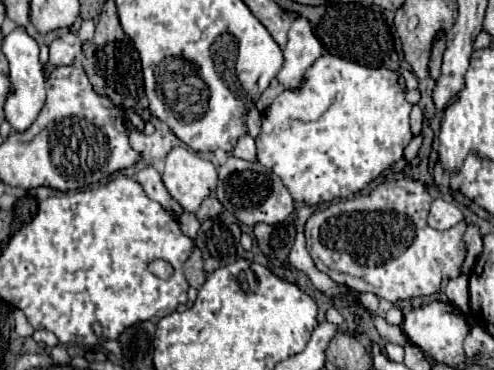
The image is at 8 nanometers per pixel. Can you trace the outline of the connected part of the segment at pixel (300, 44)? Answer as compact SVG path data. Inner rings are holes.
M297 18L289 30L287 46L283 48L285 64L277 74L279 84L285 90L295 90L303 82L307 68L321 56L323 46L313 34L313 28L307 18Z

